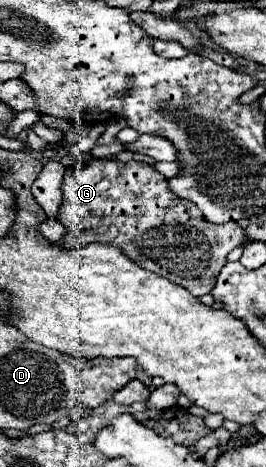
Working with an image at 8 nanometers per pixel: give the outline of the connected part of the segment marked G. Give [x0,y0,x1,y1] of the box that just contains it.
[58,159,248,297]

